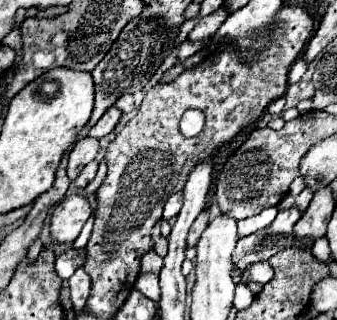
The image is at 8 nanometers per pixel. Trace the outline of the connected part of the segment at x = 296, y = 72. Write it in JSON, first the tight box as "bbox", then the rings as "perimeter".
{"bbox":[288,57,306,85],"perimeter":[[[300,57],[300,59],[292,65],[292,69],[290,69],[288,83],[290,83],[290,85],[292,85],[292,83],[298,83],[298,81],[300,81],[300,77],[304,75],[304,71],[306,71],[306,61]]]}

